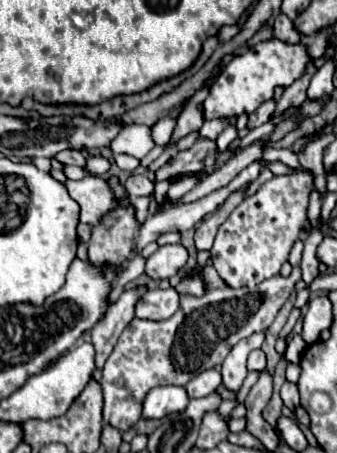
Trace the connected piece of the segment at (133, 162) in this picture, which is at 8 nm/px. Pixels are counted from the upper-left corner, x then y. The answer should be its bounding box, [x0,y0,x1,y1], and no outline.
[114,154,140,172]

